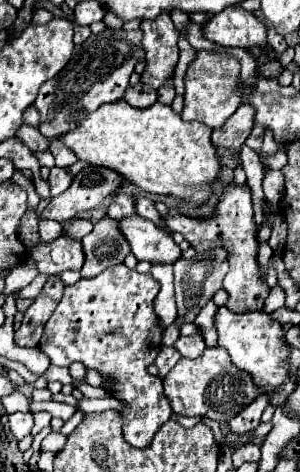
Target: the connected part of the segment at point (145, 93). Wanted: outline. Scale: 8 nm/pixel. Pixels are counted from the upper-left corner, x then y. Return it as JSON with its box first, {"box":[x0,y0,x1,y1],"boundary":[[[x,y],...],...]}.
{"box":[125,84,157,108],"boundary":[[[147,84],[129,86],[125,90],[125,102],[135,106],[135,108],[147,108],[147,106],[155,104],[155,100],[157,100],[157,90],[147,86]]]}

